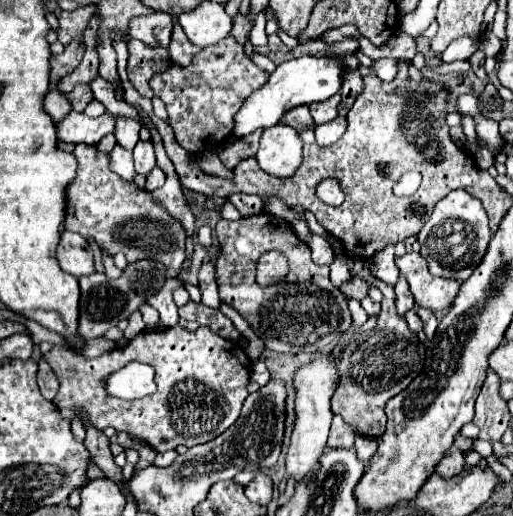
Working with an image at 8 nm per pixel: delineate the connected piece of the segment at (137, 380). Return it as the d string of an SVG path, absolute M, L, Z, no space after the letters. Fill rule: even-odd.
M129 363L107 379L107 391L121 399L139 399L155 391L153 367L145 363Z

